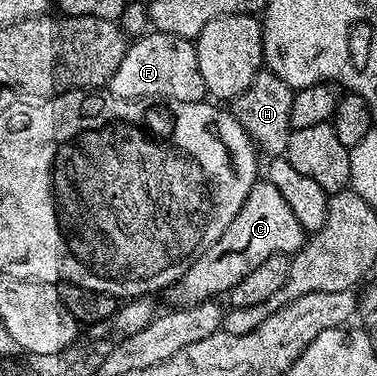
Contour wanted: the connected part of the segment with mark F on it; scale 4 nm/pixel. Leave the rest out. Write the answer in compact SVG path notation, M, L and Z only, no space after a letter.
M150 32L126 45L123 60L119 68L115 68L115 76L108 83L107 90L120 98L204 102L207 91L202 80L197 47L190 39Z

